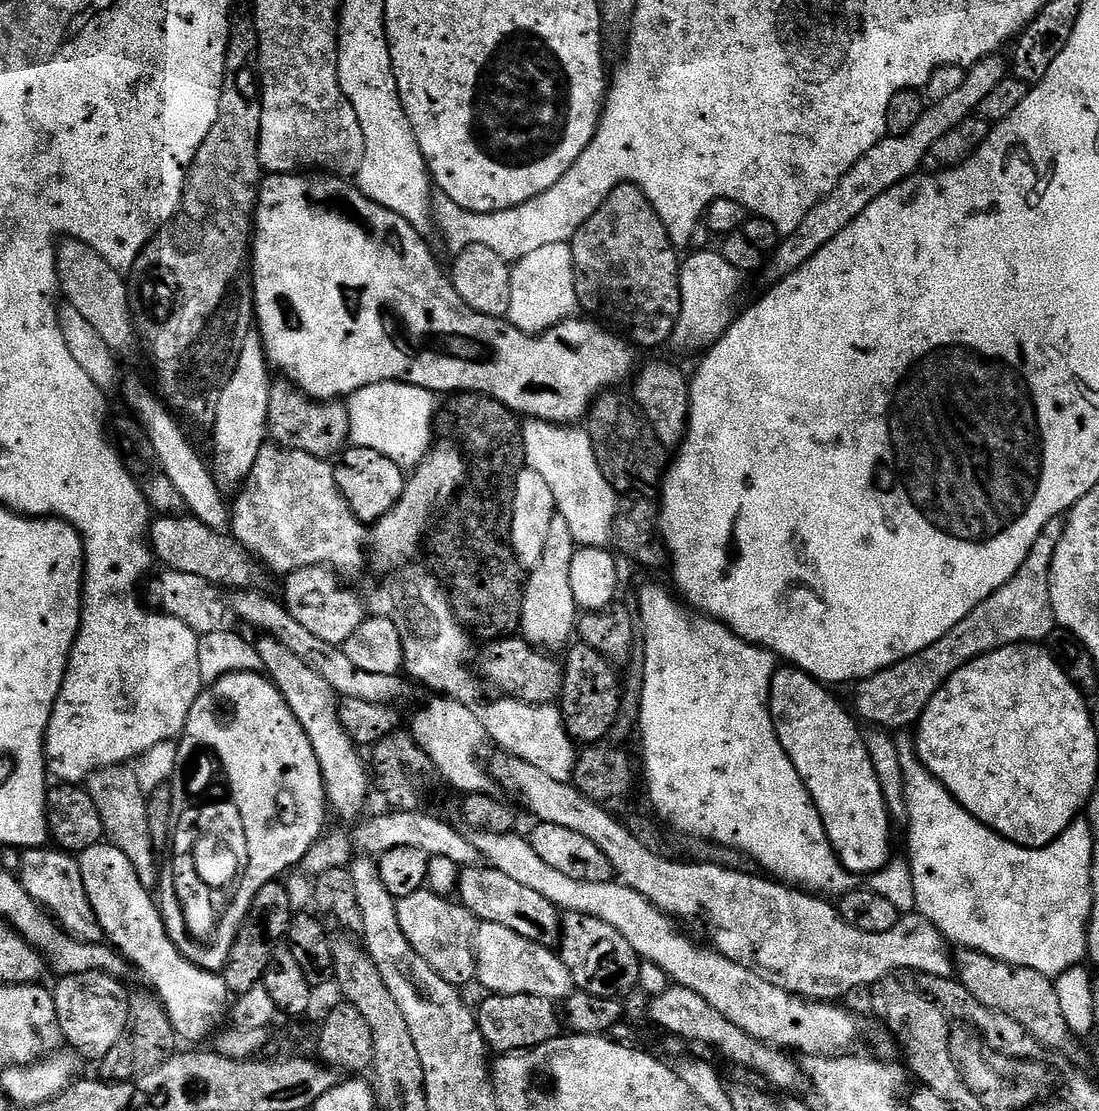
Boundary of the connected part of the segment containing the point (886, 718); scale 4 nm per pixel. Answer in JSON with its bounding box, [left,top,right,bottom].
[855,592,1000,728]

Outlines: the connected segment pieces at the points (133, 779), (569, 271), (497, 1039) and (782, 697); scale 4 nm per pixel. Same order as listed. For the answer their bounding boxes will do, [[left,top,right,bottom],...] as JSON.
[[86,763,158,880],[507,243,580,334],[478,994,562,1053],[768,666,892,874]]

